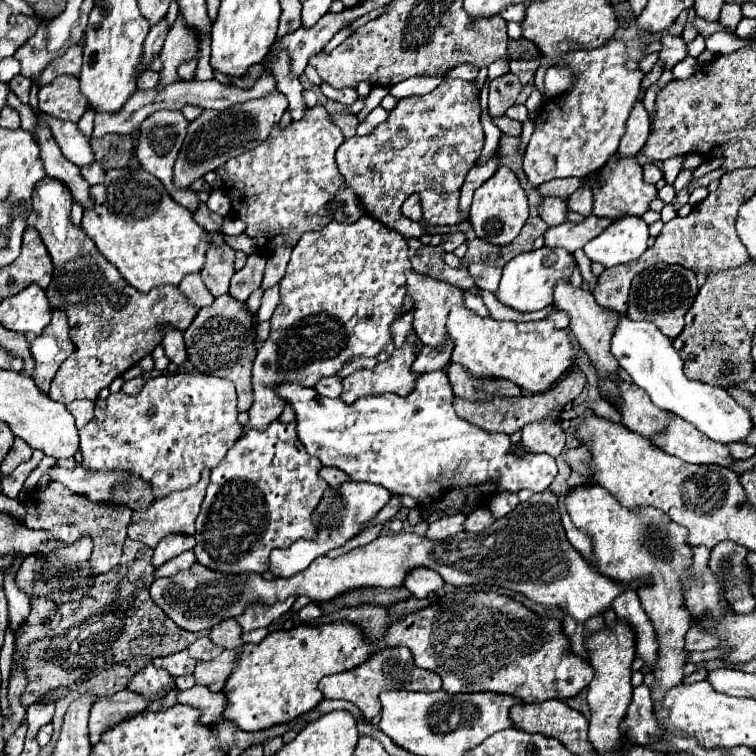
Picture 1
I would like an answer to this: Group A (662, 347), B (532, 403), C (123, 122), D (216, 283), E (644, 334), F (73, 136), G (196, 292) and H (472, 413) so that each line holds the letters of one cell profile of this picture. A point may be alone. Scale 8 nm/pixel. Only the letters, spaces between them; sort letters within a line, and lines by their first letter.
A E
B H
C
D
F
G

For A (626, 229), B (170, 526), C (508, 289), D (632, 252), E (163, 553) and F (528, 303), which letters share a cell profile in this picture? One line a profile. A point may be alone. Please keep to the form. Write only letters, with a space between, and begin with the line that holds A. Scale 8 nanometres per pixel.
A D
B
C F
E

